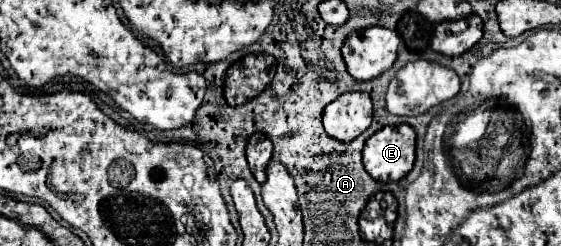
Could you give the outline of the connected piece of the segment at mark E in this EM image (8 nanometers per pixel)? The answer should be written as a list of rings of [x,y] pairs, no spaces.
[[[396,124],[396,126],[384,126],[382,130],[378,130],[374,136],[370,136],[364,144],[362,150],[362,158],[364,158],[364,168],[366,172],[382,184],[388,182],[398,182],[402,180],[414,166],[414,158],[416,158],[416,134],[408,124]]]

